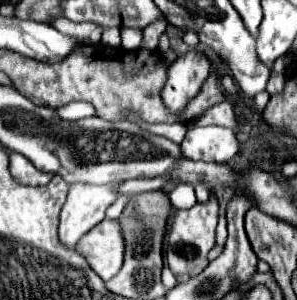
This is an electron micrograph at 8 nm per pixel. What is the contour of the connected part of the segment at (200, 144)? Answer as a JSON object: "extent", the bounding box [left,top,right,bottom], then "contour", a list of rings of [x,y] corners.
{"extent":[182,127,240,163],"contour":[[[194,127],[188,129],[182,147],[182,159],[204,161],[204,163],[224,163],[232,159],[240,143],[232,129],[224,127]]]}

